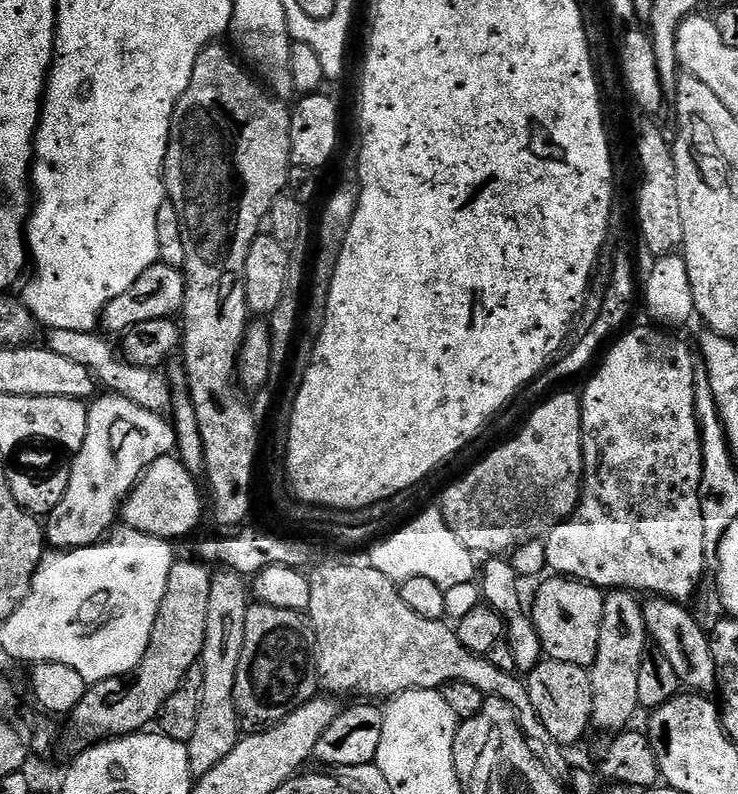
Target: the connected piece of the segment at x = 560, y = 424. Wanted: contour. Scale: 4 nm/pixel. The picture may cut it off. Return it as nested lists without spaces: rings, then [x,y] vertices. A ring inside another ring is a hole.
[[[557,391],[532,412],[524,429],[513,440],[496,448],[481,464],[476,464],[461,480],[456,480],[440,496],[438,507],[446,526],[454,530],[454,538],[474,554],[500,558],[517,548],[537,543],[554,526],[569,520],[580,504],[580,491],[584,489],[584,459],[582,458],[582,414],[580,396],[572,392]]]

